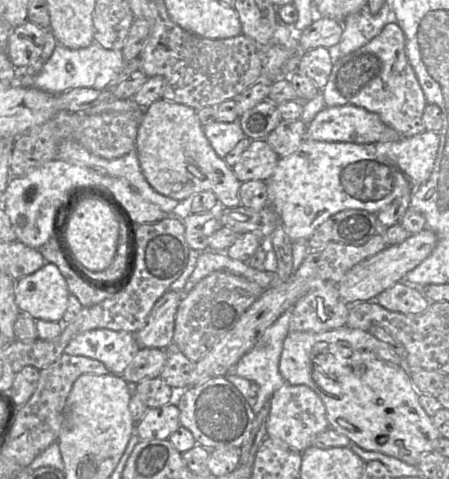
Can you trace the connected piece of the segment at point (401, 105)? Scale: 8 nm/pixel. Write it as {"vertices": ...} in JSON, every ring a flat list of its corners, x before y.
{"vertices":[[392,19,367,44,334,60,328,81,321,90,327,107,362,107,379,115,386,125,402,137,411,137,425,130,422,117,428,103,408,61,404,32]]}

